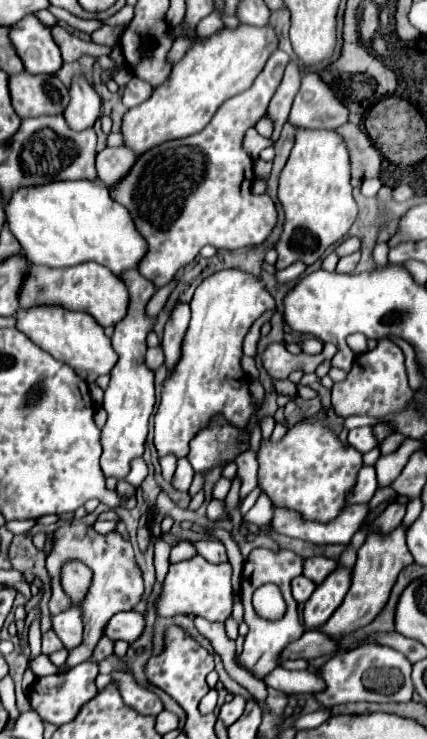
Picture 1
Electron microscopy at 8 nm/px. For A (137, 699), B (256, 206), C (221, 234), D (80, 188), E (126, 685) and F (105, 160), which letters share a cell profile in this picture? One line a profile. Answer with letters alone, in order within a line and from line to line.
A E
B C
D
F

